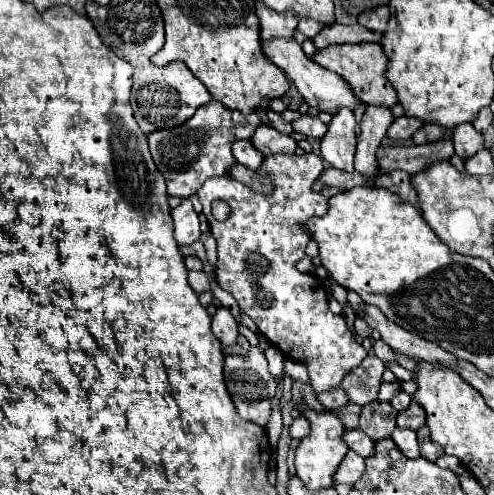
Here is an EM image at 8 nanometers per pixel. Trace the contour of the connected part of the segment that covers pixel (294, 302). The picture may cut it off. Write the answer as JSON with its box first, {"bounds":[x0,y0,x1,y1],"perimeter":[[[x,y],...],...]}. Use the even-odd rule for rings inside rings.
{"bounds":[197,153,367,393],"perimeter":[[[277,153],[263,157],[257,169],[261,179],[271,181],[273,193],[259,193],[229,175],[207,179],[197,193],[217,241],[217,283],[237,299],[241,311],[255,321],[257,329],[275,349],[307,365],[311,387],[317,393],[337,387],[343,375],[357,367],[367,355],[363,345],[357,343],[355,335],[347,329],[345,319],[331,313],[323,281],[295,267],[297,261],[305,257],[305,247],[311,239],[303,225],[315,215],[325,215],[329,209],[327,199],[311,191],[311,185],[323,169],[323,161],[315,153]],[[213,201],[225,201],[231,207],[225,221],[213,217]]]}

